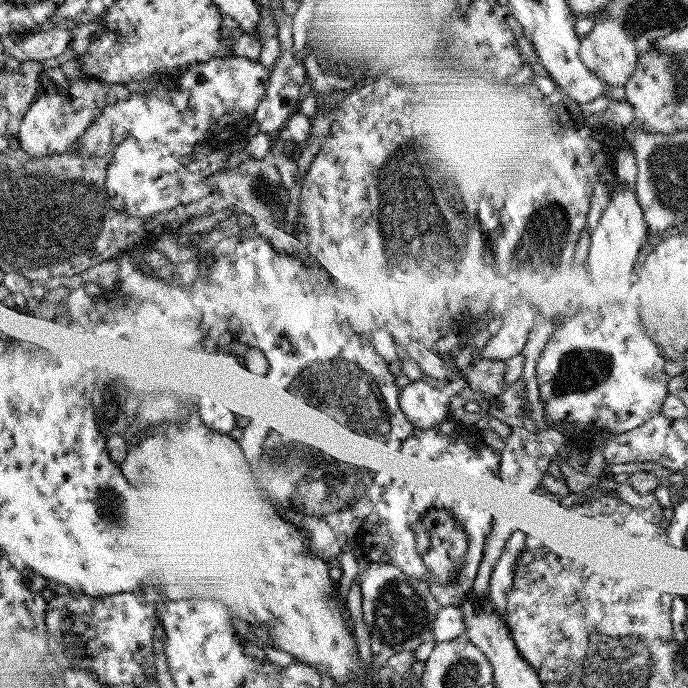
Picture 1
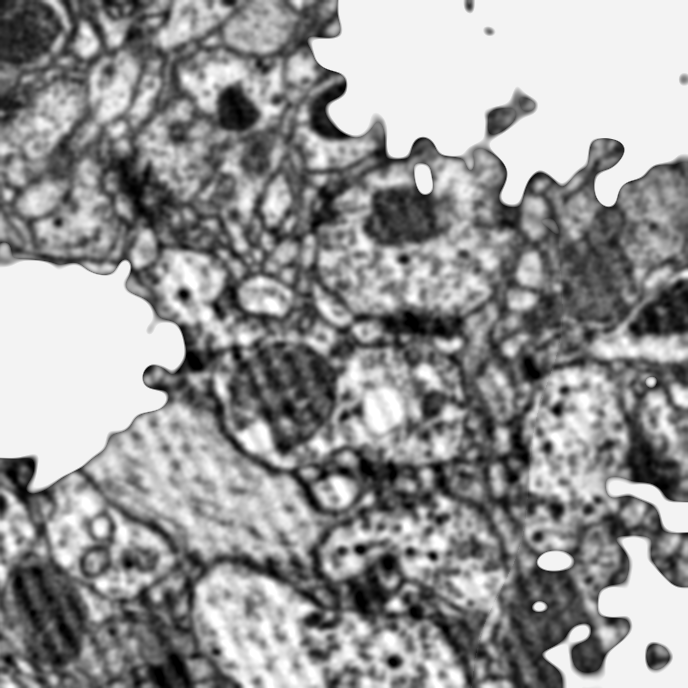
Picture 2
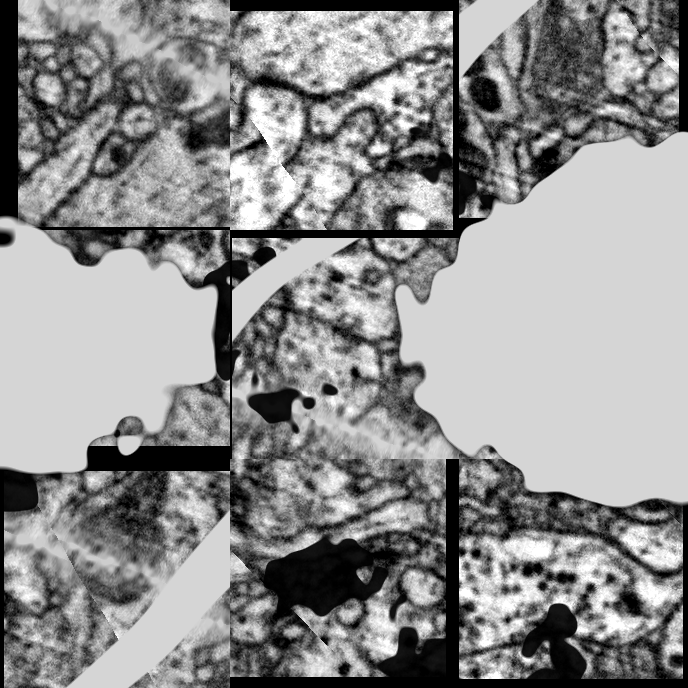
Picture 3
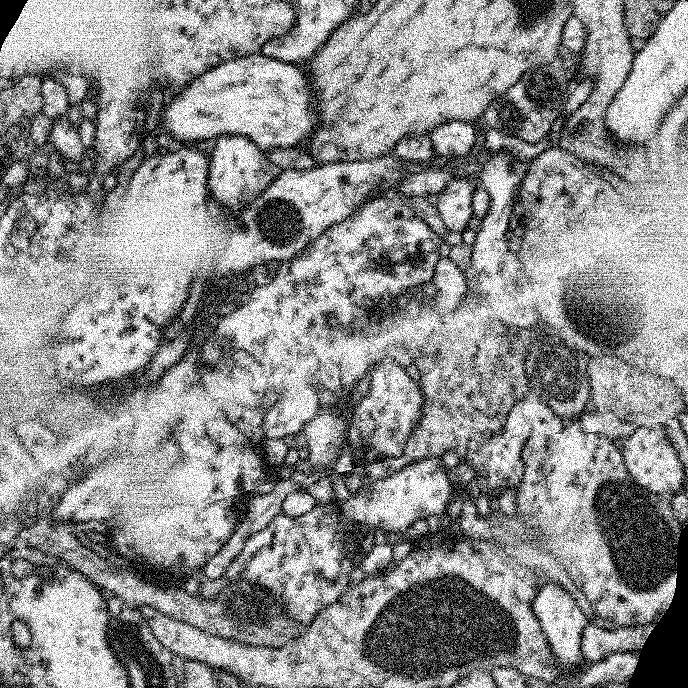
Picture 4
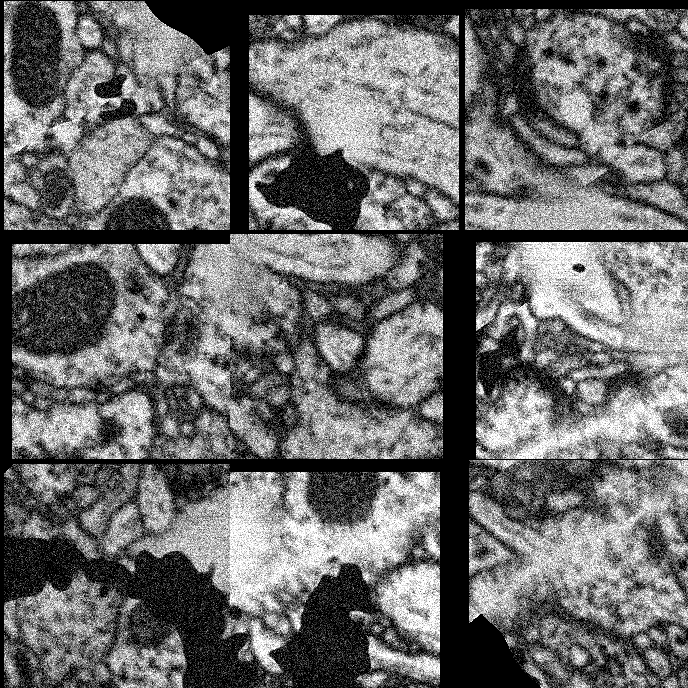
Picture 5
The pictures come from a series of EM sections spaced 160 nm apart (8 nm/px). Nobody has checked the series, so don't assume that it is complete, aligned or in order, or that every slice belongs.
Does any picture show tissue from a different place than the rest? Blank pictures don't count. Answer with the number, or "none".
none

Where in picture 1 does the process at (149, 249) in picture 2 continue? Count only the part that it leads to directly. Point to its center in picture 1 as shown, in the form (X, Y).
(502, 578)

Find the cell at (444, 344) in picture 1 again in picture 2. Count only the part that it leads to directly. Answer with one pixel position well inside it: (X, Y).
(259, 295)

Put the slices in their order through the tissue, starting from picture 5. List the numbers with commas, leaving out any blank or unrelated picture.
5, 4, 3, 2, 1

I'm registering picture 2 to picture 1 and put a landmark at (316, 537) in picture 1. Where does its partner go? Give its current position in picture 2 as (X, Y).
(201, 420)

